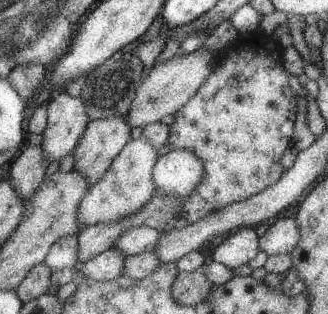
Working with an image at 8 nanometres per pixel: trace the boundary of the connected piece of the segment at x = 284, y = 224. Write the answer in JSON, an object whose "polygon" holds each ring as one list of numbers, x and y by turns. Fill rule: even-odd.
{"polygon":[[281,216,260,237,260,248,268,257,291,254,299,245,299,240,301,240,299,222,295,218]]}

